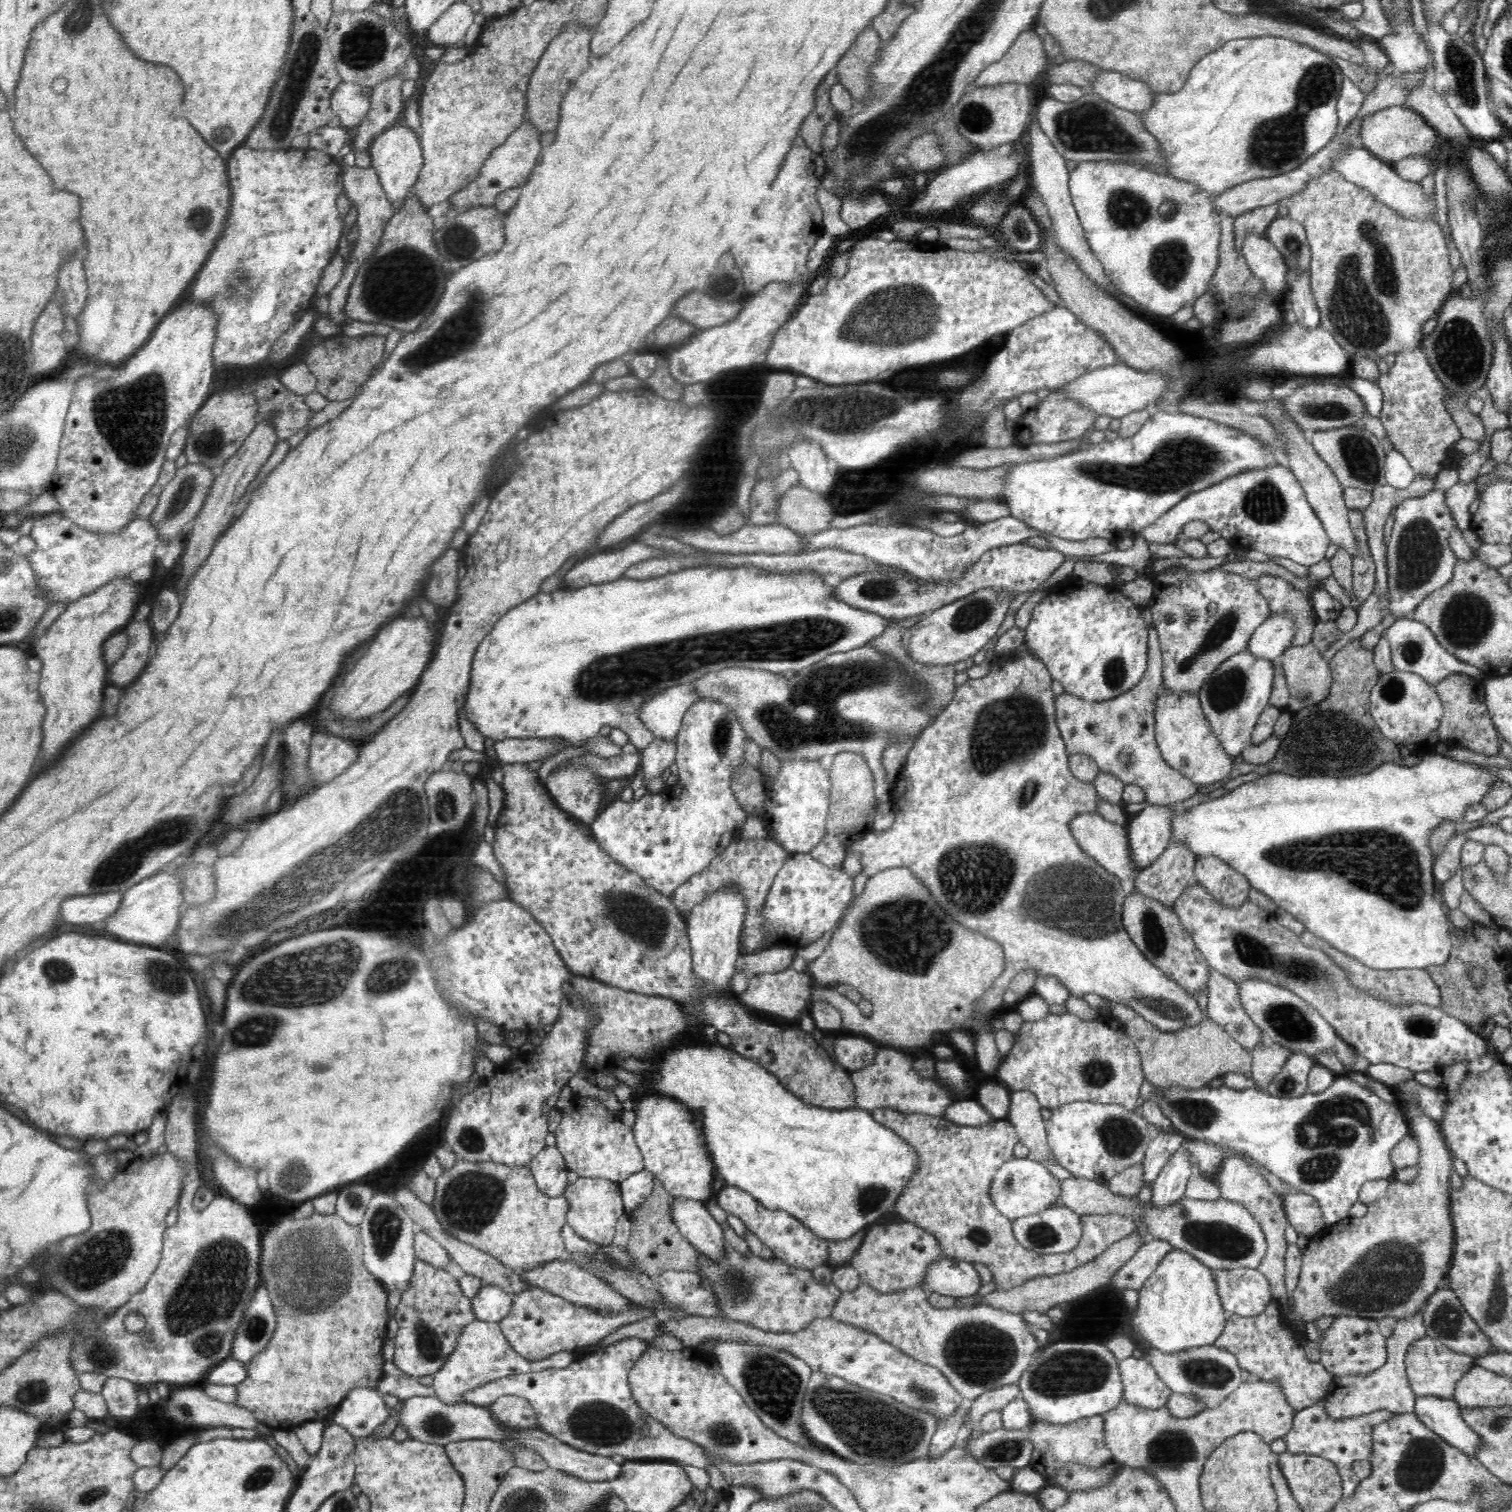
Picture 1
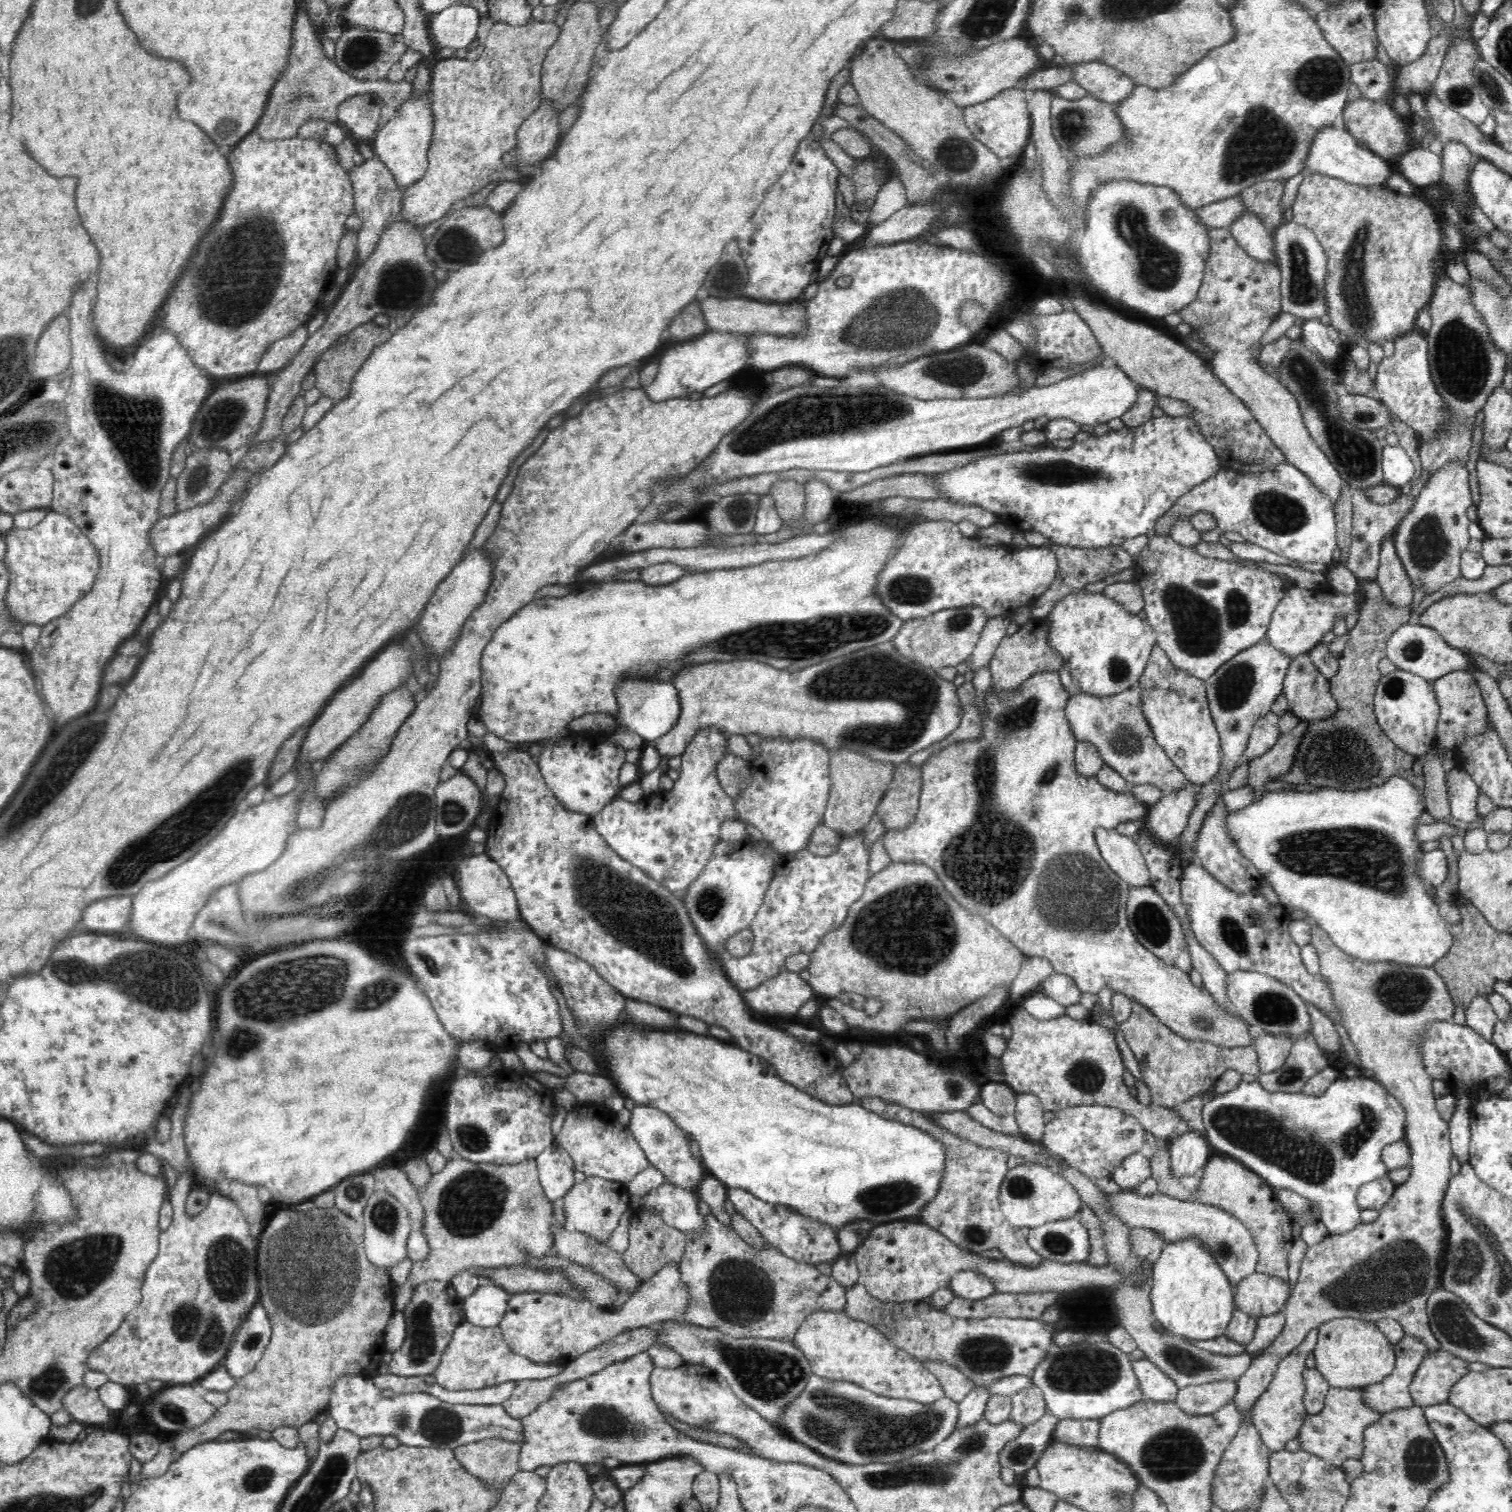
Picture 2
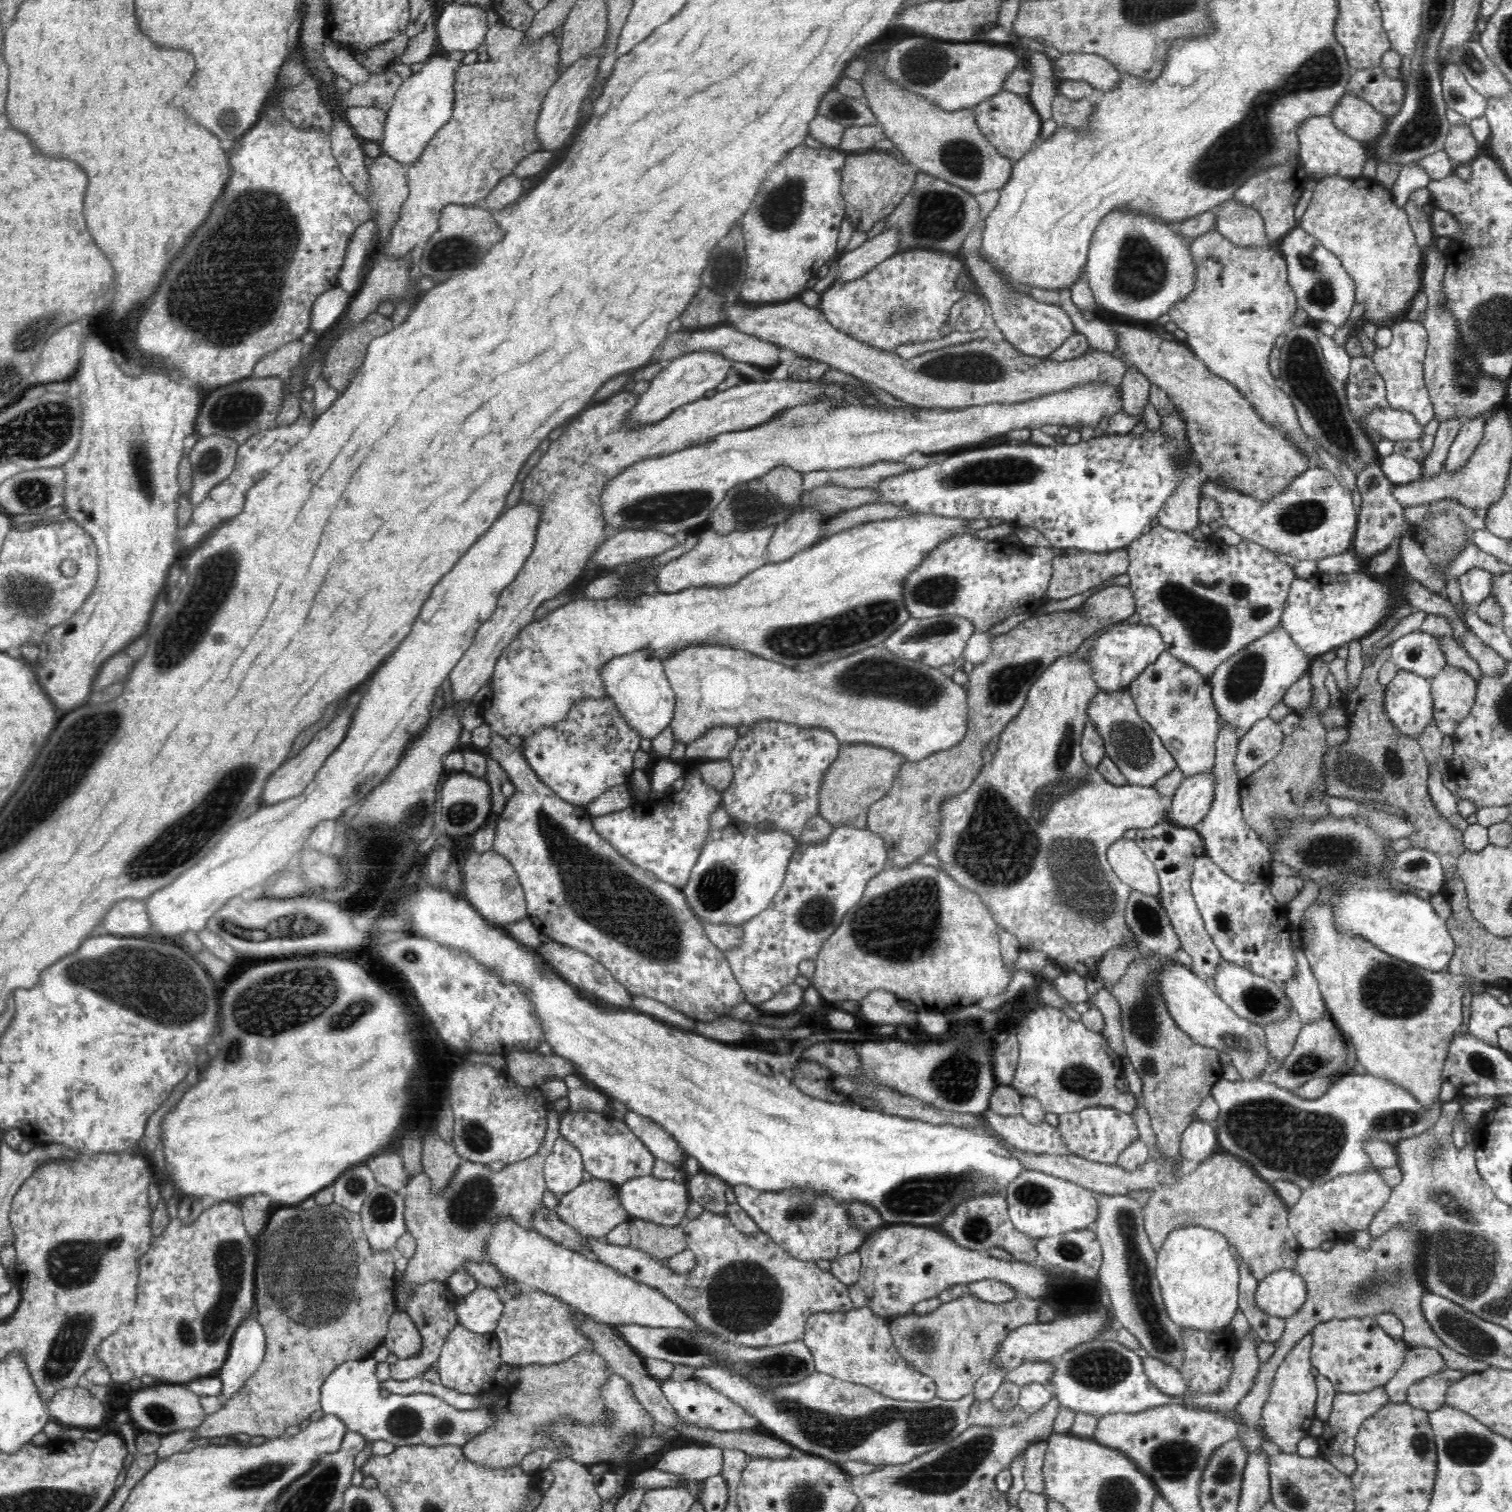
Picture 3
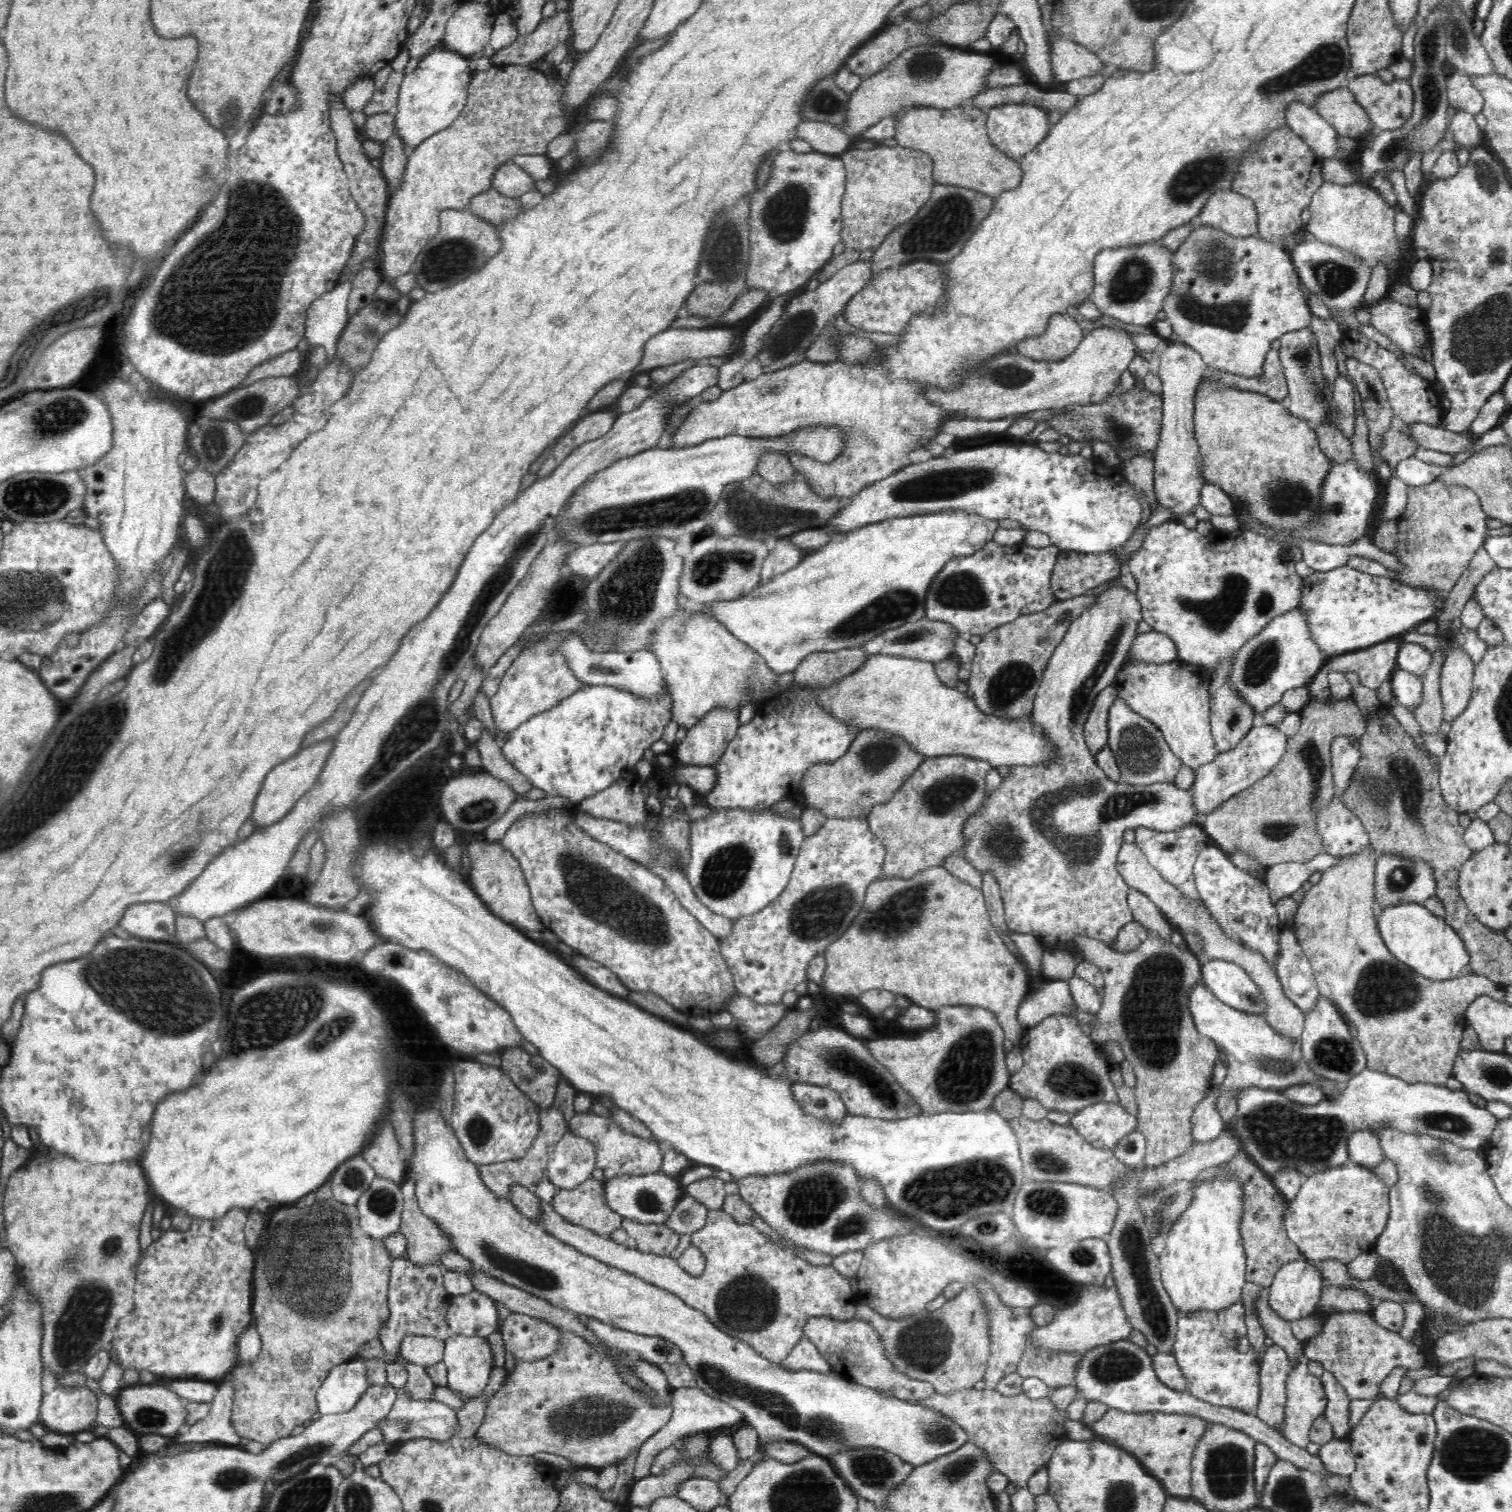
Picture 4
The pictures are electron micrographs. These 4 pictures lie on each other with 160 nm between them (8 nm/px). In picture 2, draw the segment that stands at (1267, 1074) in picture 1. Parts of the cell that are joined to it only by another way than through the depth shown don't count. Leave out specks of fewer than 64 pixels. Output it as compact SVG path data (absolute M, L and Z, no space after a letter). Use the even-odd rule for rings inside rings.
M1263 1033L1255 1040L1255 1051L1260 1074L1270 1074L1278 1070L1287 1059L1294 1040L1285 1034Z

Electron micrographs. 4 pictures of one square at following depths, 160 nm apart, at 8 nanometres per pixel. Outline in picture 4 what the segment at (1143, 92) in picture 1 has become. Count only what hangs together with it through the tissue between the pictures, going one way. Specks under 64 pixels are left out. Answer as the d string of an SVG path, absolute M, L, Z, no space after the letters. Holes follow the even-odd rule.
M1057 31L1050 46L1050 64L1056 80L1068 82L1096 74L1102 74L1106 78L1110 72L1110 68L1096 54L1090 53L1090 50L1080 44L1061 38Z

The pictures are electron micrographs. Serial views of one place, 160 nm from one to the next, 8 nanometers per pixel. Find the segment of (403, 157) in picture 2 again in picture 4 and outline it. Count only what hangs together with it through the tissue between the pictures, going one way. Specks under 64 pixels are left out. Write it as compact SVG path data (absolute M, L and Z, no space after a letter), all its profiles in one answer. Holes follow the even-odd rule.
M433 49L429 54L420 58L418 68L403 78L395 115L395 132L404 143L405 150L420 146L426 138L450 126L464 110L467 101L467 88L473 71L470 70L469 60L447 49Z

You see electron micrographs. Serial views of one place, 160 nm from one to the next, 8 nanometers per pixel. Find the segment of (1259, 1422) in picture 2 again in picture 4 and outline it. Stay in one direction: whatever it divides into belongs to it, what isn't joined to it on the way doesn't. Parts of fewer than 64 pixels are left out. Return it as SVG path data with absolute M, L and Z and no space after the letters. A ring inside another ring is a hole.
M1304 1355L1298 1358L1298 1362L1293 1364L1288 1378L1286 1378L1286 1403L1284 1412L1284 1422L1282 1422L1281 1436L1289 1440L1292 1444L1305 1448L1311 1441L1309 1433L1313 1423L1324 1414L1324 1409L1328 1403L1322 1380L1316 1378L1308 1371L1310 1360Z

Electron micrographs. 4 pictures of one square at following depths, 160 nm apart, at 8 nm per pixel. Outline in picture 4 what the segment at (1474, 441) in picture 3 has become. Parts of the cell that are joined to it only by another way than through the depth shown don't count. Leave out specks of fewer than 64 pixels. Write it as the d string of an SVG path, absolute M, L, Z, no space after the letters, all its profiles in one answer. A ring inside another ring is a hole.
M1496 392L1484 404L1481 412L1478 413L1478 417L1470 424L1470 429L1467 432L1474 439L1480 439L1488 431L1500 426L1509 410L1502 392Z

